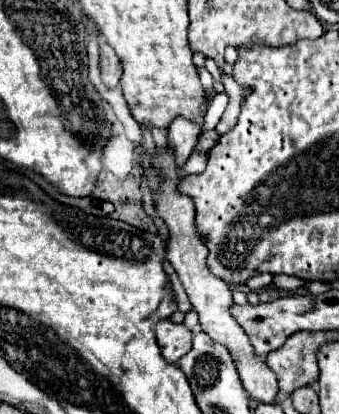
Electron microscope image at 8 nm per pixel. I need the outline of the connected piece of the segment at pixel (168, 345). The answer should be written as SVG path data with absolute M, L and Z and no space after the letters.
M158 321L156 339L162 347L162 357L168 363L178 363L178 359L192 347L192 333L182 323Z

